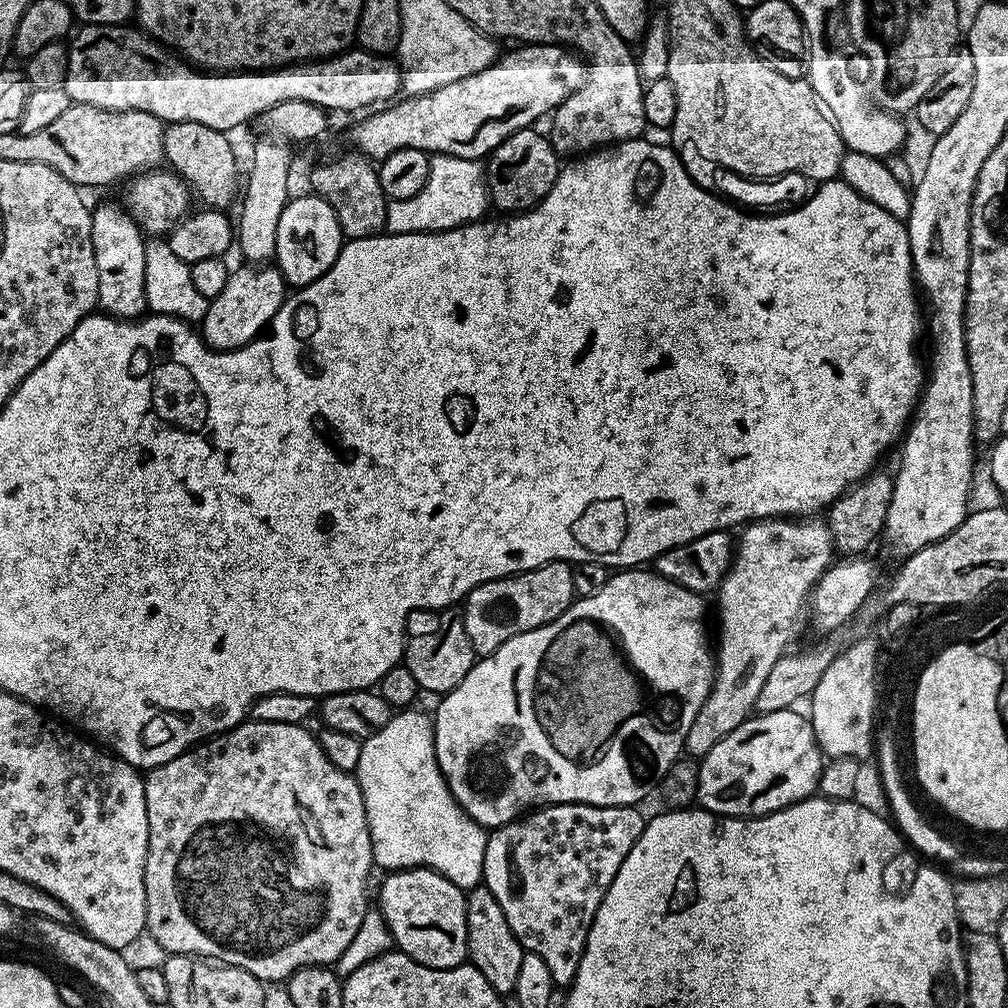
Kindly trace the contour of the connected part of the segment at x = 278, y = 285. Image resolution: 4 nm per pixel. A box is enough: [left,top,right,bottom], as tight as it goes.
[202,267,286,352]

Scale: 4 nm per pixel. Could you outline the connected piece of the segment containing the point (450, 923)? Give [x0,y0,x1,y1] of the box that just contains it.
[380,868,468,968]

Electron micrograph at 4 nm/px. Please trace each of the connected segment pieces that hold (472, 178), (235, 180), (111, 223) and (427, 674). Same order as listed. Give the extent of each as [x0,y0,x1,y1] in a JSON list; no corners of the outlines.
[[386,154,490,233],[164,122,242,210],[91,204,149,320],[402,607,474,694]]

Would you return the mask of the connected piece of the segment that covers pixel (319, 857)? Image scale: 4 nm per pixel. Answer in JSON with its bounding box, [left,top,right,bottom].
[144,719,374,982]

